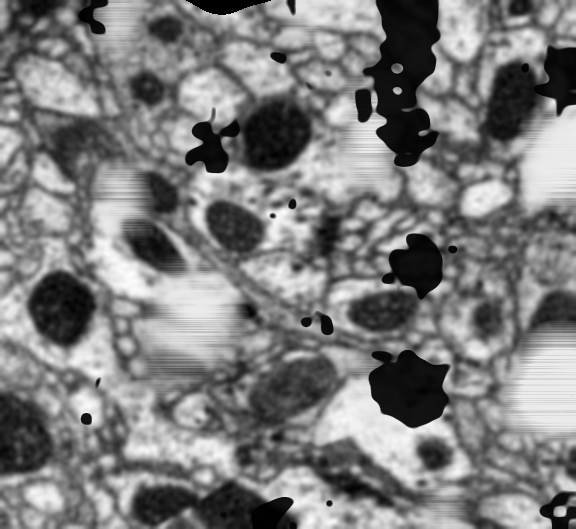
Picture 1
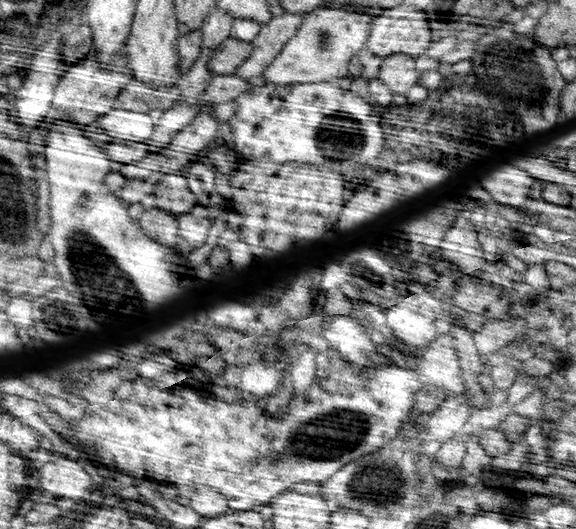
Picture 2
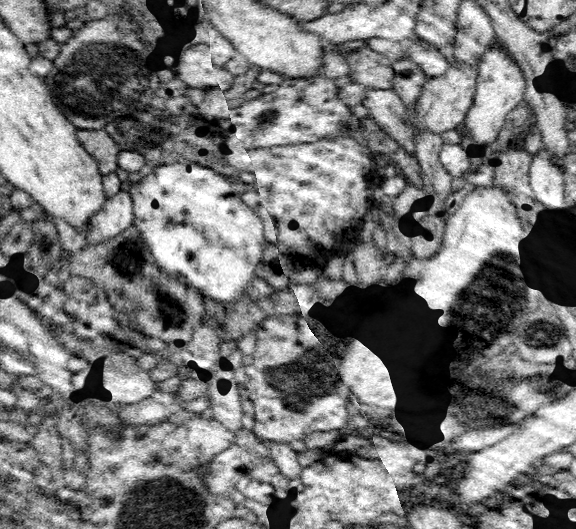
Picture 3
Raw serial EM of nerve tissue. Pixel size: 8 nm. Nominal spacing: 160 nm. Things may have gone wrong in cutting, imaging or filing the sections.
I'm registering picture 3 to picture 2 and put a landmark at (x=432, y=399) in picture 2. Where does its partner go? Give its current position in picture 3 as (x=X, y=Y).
(x=105, y=439)

